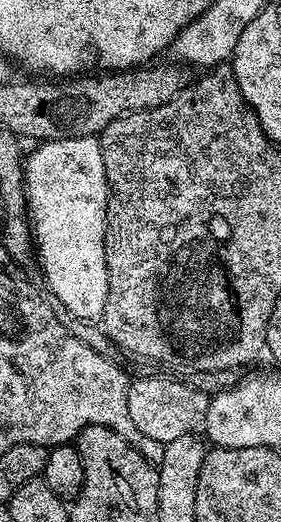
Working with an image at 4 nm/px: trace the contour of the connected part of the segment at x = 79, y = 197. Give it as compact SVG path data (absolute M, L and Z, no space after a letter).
M98 137L89 138L49 138L38 143L35 151L28 153L25 158L23 175L25 176L25 192L27 193L27 212L31 223L31 233L35 239L35 252L37 255L37 266L47 281L51 298L61 300L73 316L88 320L99 320L103 317L103 309L109 296L109 272L105 264L105 228L107 227L107 177L105 176L105 160L101 156Z

